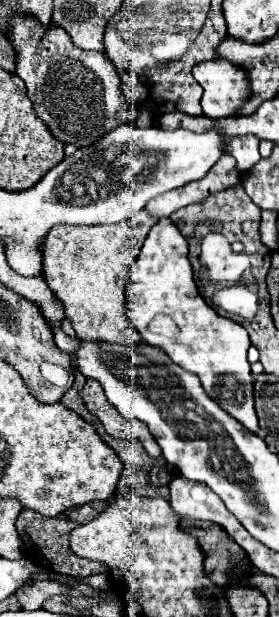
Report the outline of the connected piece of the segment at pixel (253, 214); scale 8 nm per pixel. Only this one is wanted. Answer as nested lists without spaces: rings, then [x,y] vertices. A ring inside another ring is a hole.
[[[236,184],[234,188],[228,188],[224,192],[216,192],[216,194],[208,196],[200,204],[186,206],[186,208],[174,212],[170,216],[170,220],[172,220],[172,224],[178,226],[178,230],[182,232],[182,236],[186,240],[190,240],[190,238],[198,238],[200,240],[208,232],[228,234],[232,240],[240,240],[240,242],[256,242],[260,238],[260,226],[258,226],[260,208],[252,202],[252,198],[248,198],[248,194],[244,192],[242,184]],[[230,194],[232,194],[232,198],[230,198]]]

